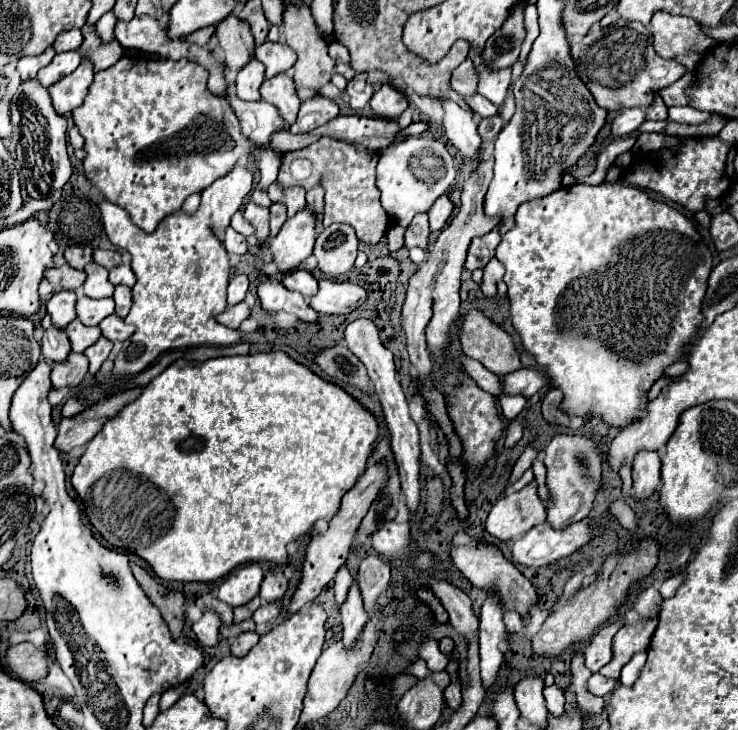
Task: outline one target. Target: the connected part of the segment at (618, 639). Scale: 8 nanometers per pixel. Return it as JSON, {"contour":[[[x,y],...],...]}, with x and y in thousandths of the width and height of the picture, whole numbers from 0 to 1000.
{"contour":[[[878,847],[867,849],[859,858],[843,858],[832,871],[832,904],[824,907],[818,915],[813,915],[813,923],[821,929],[840,929],[843,912],[862,896],[878,888],[878,879],[883,874],[883,866],[889,863],[892,849]]]}

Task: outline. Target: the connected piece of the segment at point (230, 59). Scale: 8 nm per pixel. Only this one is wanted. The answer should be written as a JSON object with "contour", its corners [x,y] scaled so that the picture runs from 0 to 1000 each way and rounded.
{"contour":[[[309,22],[306,30],[301,30],[295,38],[293,38],[293,52],[298,55],[298,68],[304,74],[304,90],[312,96],[312,99],[322,99],[328,96],[344,77],[344,52],[341,52],[341,44],[339,44],[339,36],[336,30],[331,27],[322,27],[320,22]]]}

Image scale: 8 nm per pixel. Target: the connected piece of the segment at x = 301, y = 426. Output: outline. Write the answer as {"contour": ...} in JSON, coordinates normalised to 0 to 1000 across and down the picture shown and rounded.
{"contour":[[[385,482],[304,488],[279,496],[244,493],[203,521],[182,551],[171,553],[154,573],[144,575],[138,589],[117,608],[117,616],[98,649],[98,668],[103,671],[108,688],[114,688],[117,710],[133,726],[133,732],[154,751],[179,756],[198,767],[214,792],[230,797],[290,797],[325,773],[355,767],[374,773],[388,770],[390,742],[412,734],[428,712],[453,707],[458,701],[461,682],[493,647],[509,597],[512,578],[501,564],[496,564],[463,532],[431,518]]]}

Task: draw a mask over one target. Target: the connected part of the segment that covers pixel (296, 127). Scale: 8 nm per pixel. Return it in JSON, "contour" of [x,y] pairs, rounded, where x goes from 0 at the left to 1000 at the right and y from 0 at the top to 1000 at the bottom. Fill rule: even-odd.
{"contour":[[[428,129],[409,140],[404,164],[390,178],[393,178],[393,184],[415,184],[415,181],[423,181],[425,175],[453,164],[455,159],[458,159],[458,142],[436,129]]]}

